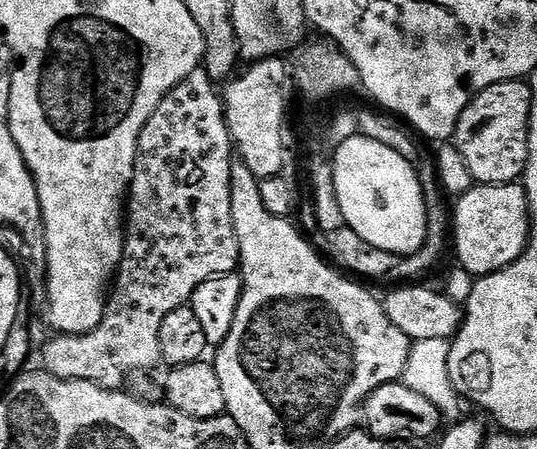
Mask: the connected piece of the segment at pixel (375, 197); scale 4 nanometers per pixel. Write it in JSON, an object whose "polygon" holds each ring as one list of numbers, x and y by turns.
{"polygon":[[357,136,335,147,336,156,331,159,334,188,337,189,345,226,352,229,374,249,397,256,416,256,427,240,427,204,424,203,423,186,417,174,417,167,392,147,380,143,378,139]]}

